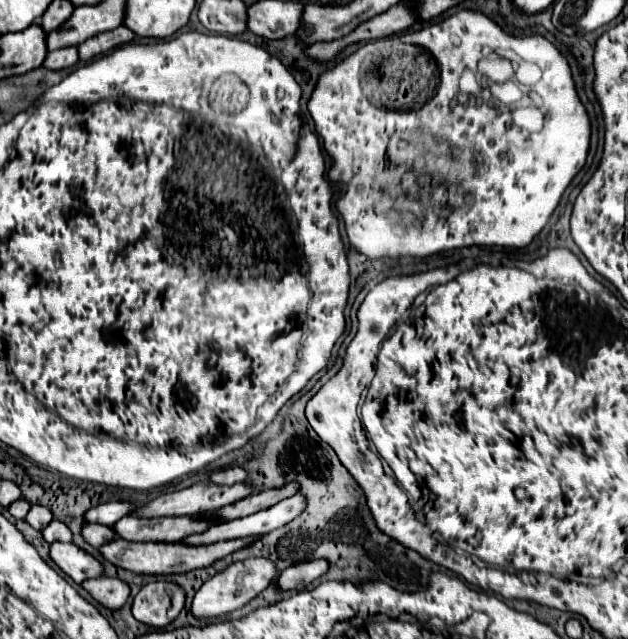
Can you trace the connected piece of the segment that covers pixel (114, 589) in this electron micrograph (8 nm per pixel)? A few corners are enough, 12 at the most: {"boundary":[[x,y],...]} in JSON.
{"boundary":[[91,578],[81,584],[101,606],[119,610],[129,586],[119,578]]}

